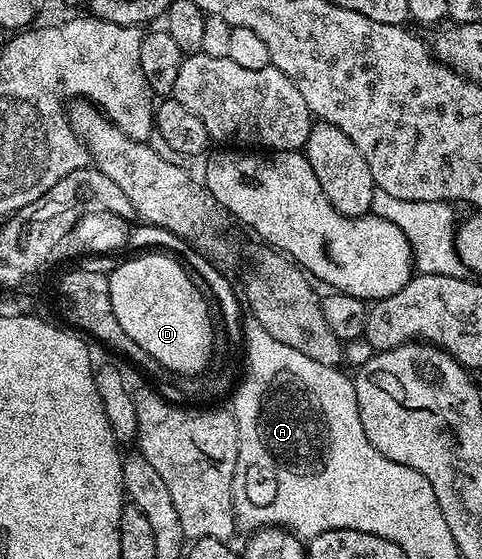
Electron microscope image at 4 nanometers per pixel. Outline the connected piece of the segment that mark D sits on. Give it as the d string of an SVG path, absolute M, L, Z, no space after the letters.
M152 250L149 253L149 256L124 260L113 272L107 273L110 282L110 306L114 310L114 318L118 318L118 326L122 326L122 330L126 330L126 334L130 334L130 338L134 338L134 342L138 342L138 346L142 346L142 350L146 350L152 360L169 368L177 377L195 377L209 367L208 359L212 356L214 316L210 311L209 299L197 282L190 278L190 274L182 270L175 256L160 250Z

